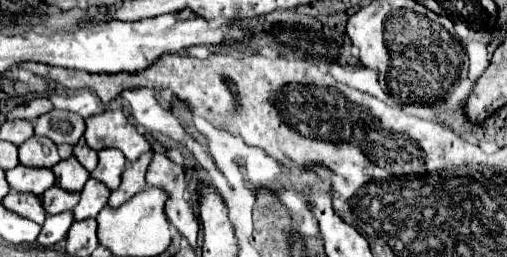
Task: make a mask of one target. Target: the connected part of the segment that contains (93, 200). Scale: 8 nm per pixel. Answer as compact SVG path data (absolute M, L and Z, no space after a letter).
M89 179L81 191L81 201L77 203L77 207L73 209L75 213L75 221L83 221L89 217L97 217L97 213L107 205L109 199L107 187L103 187L103 183Z

